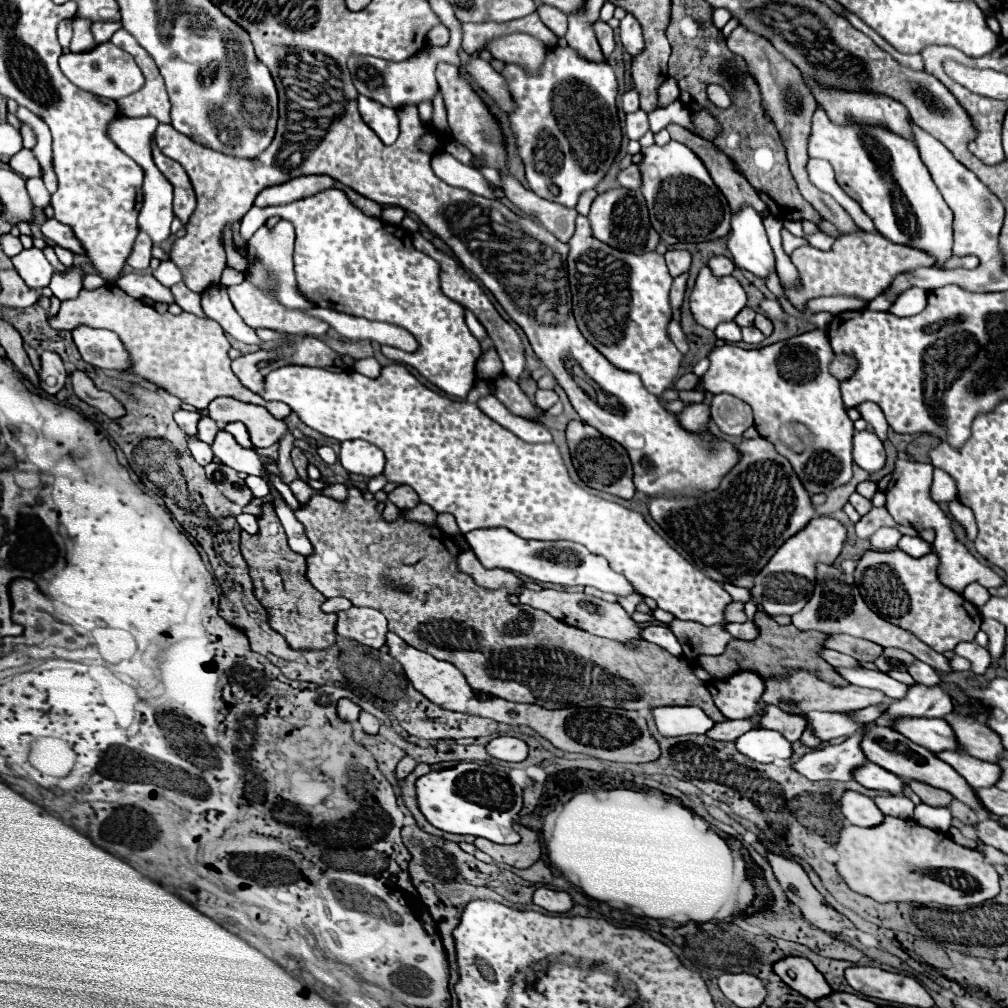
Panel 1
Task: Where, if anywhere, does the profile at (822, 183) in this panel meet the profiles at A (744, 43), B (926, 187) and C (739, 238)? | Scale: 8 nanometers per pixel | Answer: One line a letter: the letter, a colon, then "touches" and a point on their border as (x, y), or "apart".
A: touches (831, 196)
B: touches (845, 191)
C: apart

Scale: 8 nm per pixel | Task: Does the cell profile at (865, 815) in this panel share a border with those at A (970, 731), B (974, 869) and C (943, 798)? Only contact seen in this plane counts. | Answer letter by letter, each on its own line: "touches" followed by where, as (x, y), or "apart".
A: apart
B: touches (866, 826)
C: apart

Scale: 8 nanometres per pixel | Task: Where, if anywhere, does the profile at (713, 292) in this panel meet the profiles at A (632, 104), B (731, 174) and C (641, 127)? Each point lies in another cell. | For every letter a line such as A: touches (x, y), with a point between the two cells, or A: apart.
A: apart
B: apart
C: apart

